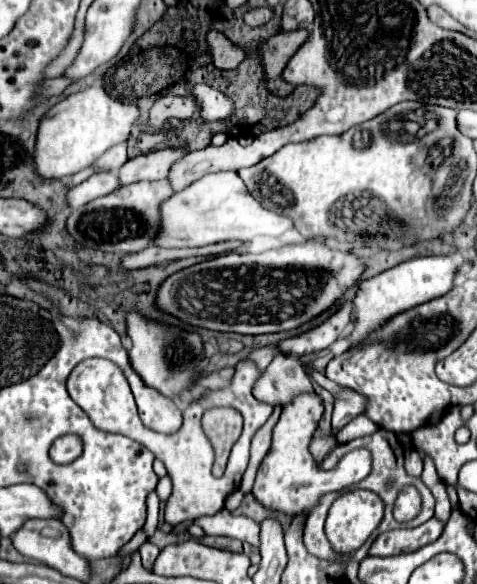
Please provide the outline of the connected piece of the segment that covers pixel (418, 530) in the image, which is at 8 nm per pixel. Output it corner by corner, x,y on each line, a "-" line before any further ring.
432,517
430,521
426,521
424,525
414,527
414,529
396,529
396,531
382,533
374,541
370,555
390,557
390,555
398,555
398,553
416,551
416,549
436,541
442,535
442,529
444,529
444,523
436,517

